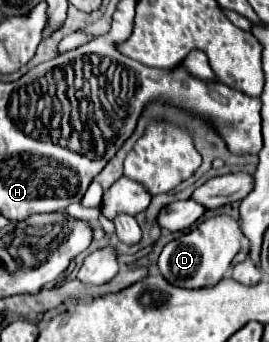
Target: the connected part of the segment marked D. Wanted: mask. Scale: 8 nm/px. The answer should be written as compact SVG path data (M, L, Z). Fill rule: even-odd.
M213 216L201 222L191 234L183 234L163 248L157 260L159 272L169 284L175 284L179 288L211 288L227 274L231 260L241 248L241 238L243 234L233 218Z

